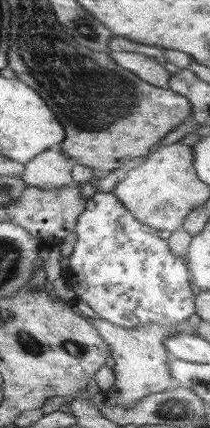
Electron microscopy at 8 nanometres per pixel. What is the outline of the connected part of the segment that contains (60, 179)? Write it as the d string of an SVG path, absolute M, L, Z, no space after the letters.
M47 149L26 164L22 179L29 187L43 190L57 190L75 184L71 162L72 158L62 151Z

